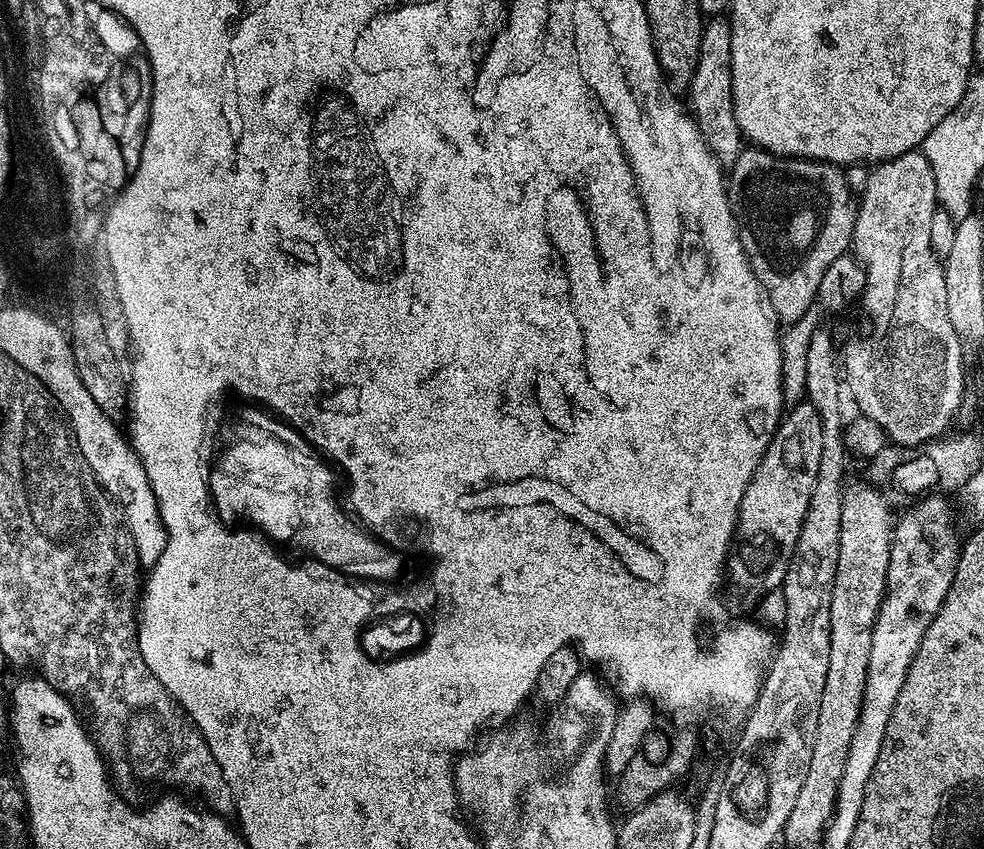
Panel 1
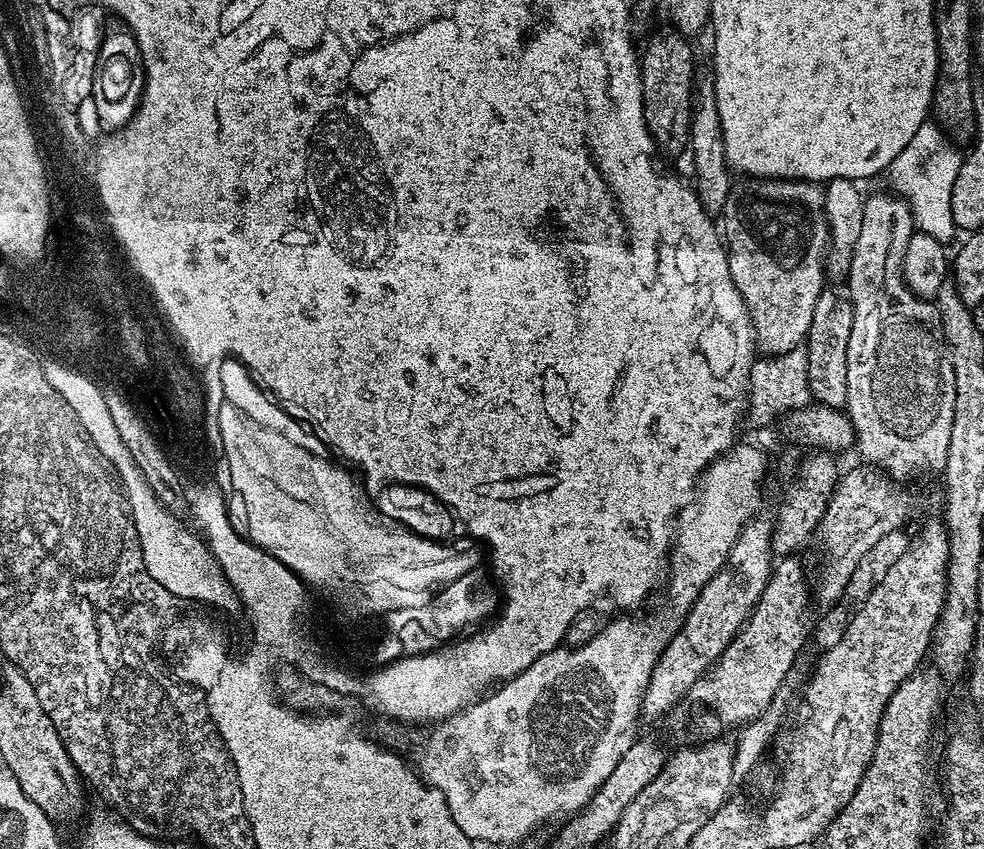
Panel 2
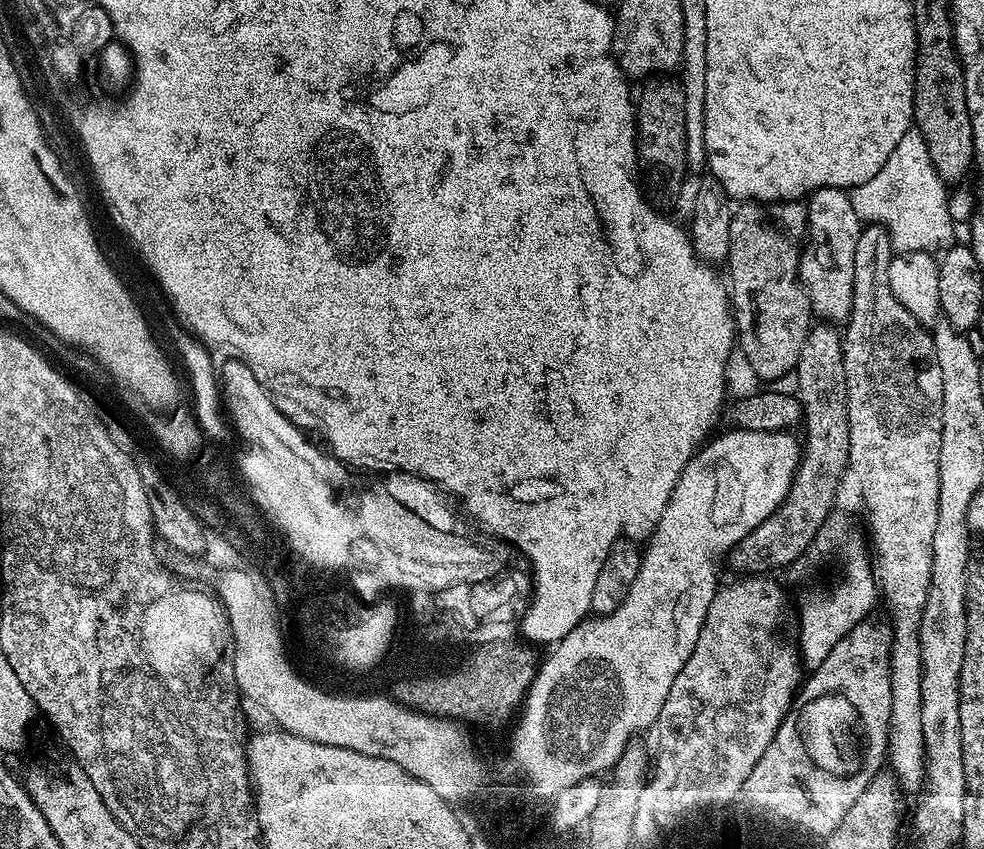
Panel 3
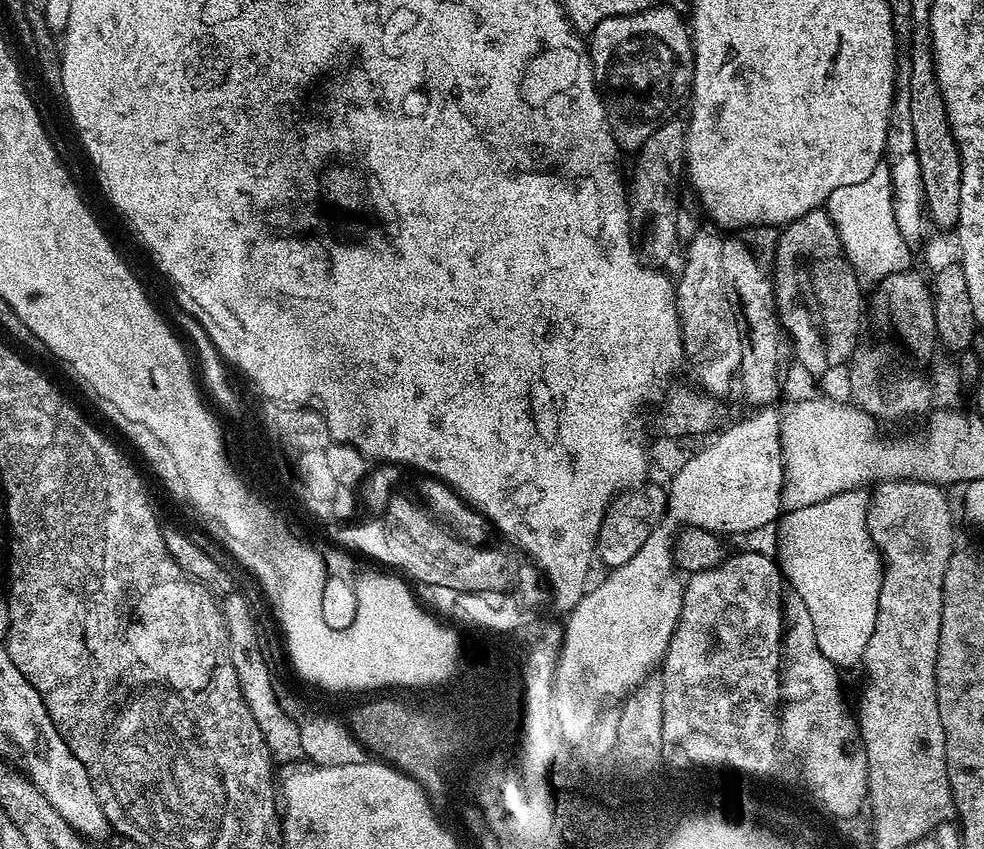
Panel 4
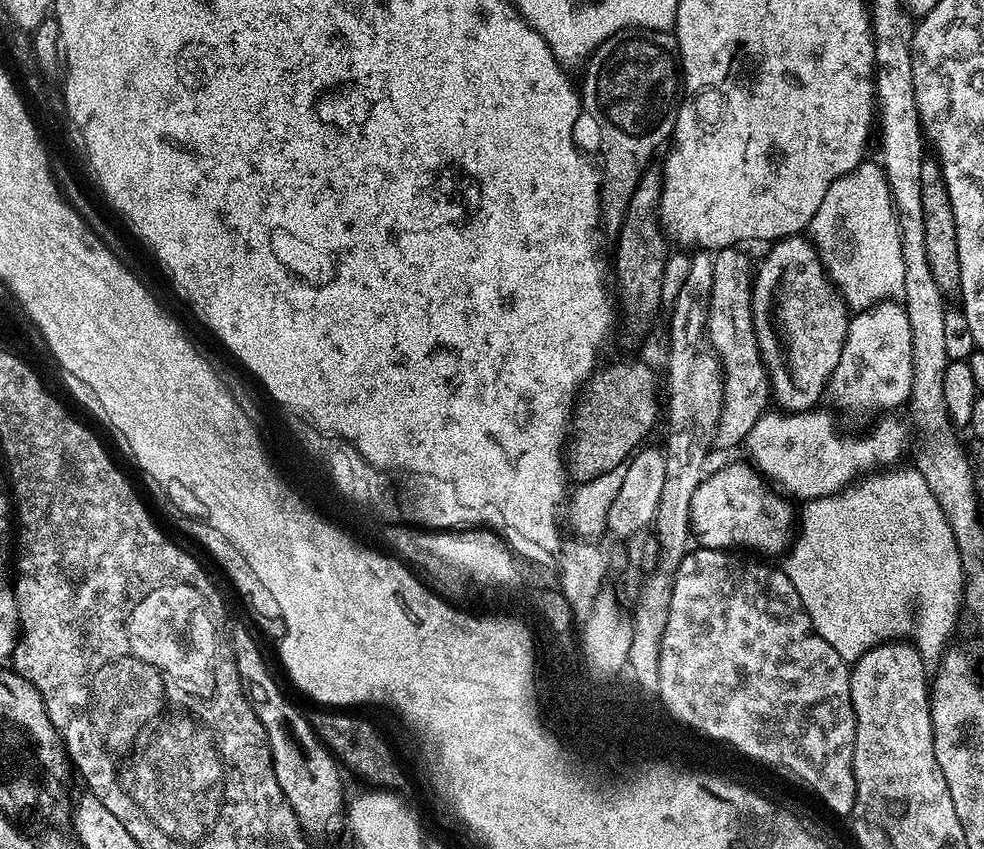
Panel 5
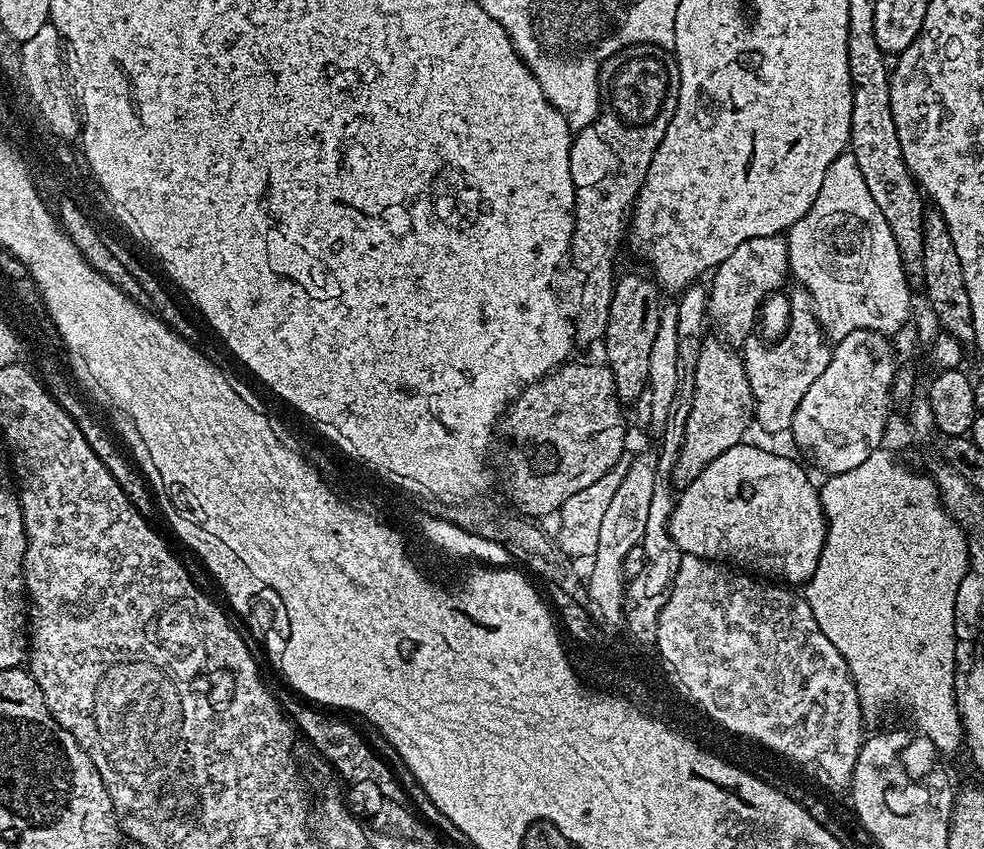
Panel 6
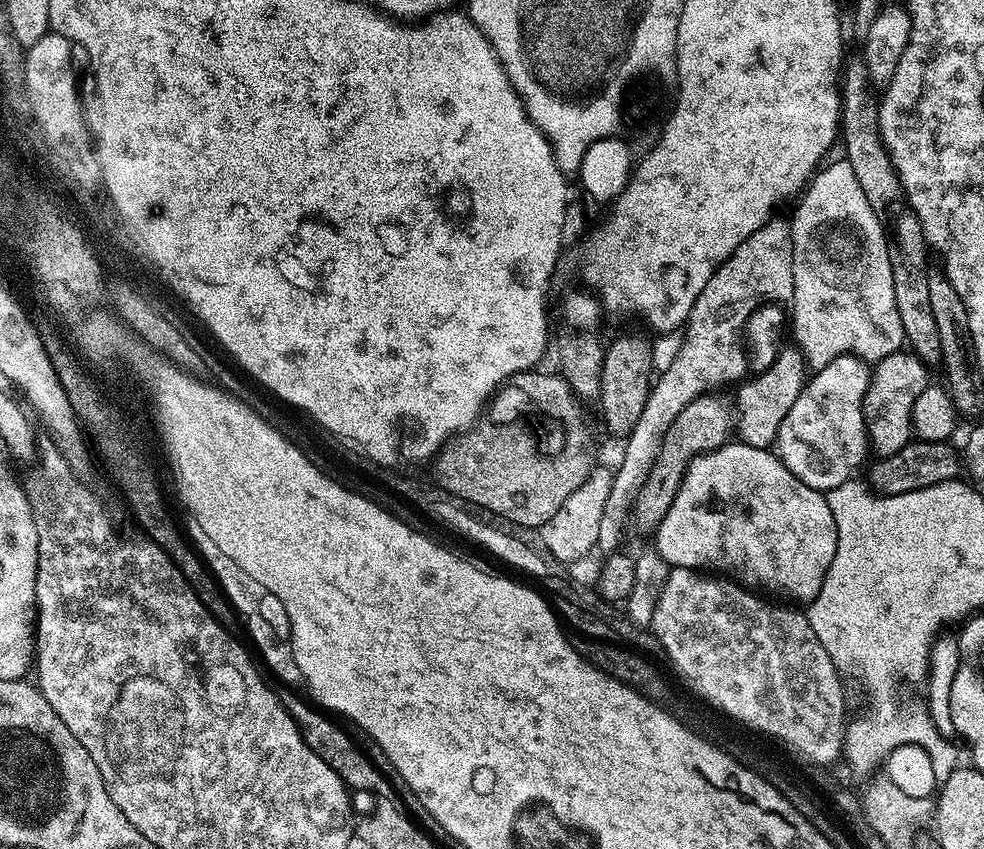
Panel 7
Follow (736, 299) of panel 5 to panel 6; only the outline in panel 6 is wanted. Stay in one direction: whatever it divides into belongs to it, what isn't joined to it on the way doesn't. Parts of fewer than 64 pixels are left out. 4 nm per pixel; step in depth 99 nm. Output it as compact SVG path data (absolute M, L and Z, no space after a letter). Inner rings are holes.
M716 340L706 341L700 348L700 357L696 360L688 425L684 443L680 445L680 452L676 455L674 469L684 482L698 478L700 471L710 462L714 462L718 454L726 454L726 450L741 443L747 437L744 435L748 432L748 423L751 425L754 420L756 403L752 397L750 382L746 378L743 355L727 343Z

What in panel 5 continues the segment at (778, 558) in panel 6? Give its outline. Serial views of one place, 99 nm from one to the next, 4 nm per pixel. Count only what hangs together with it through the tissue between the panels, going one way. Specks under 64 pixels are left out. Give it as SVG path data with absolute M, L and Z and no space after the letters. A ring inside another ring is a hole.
M728 464L717 472L709 471L694 492L690 506L691 535L701 548L723 548L725 550L744 550L753 548L756 552L783 553L789 547L798 524L798 512L789 497L773 490L755 467L739 468L736 464Z

